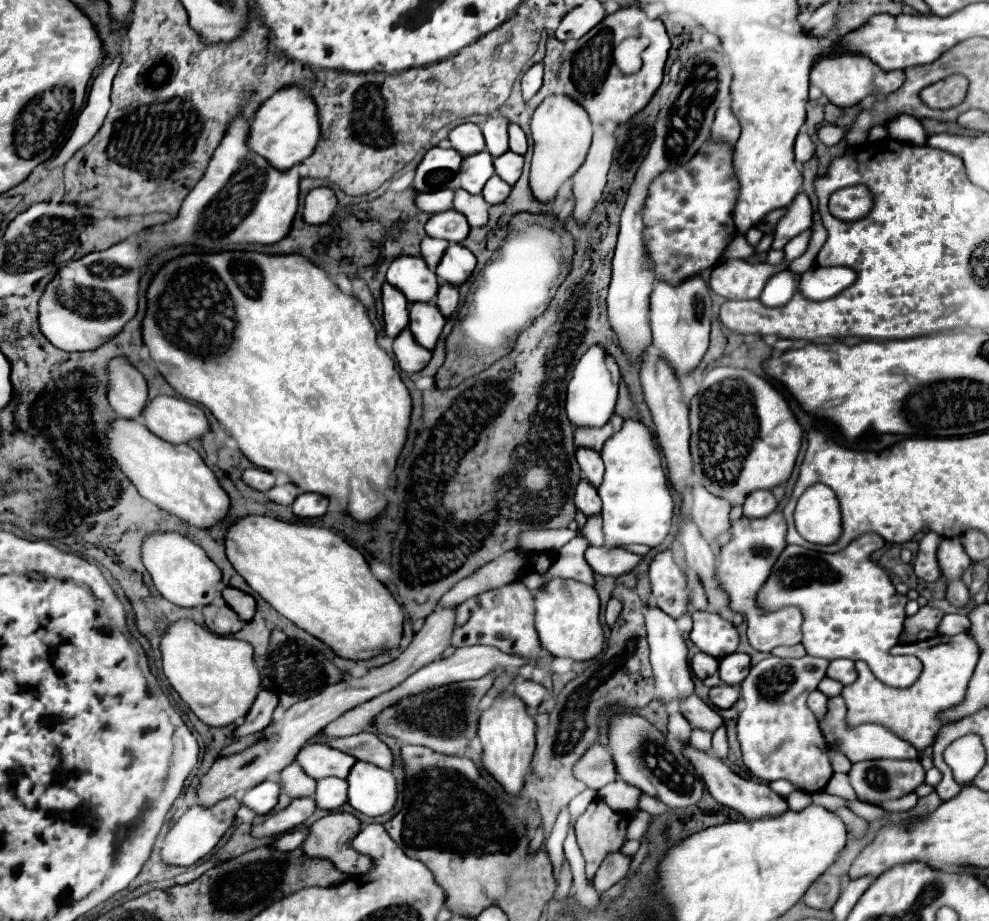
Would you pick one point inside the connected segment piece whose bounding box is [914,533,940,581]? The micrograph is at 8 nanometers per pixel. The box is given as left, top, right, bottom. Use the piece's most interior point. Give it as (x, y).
(924, 568)

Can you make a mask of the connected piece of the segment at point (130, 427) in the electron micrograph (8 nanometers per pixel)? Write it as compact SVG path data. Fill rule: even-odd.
M116 419L116 425L112 425L112 433L108 433L108 449L110 457L124 469L124 475L132 479L132 483L140 489L140 495L148 501L156 503L162 511L178 517L180 521L190 523L198 529L210 529L216 523L224 521L230 513L230 497L220 487L216 475L206 467L202 457L190 447L190 445L168 445L164 439L156 437L142 421L124 421Z

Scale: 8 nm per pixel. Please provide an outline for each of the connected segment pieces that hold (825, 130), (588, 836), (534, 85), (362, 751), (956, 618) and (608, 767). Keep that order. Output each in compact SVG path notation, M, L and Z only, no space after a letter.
M822 125L818 127L818 139L824 143L824 145L836 145L840 139L844 139L844 129L838 127L838 125Z
M594 799L576 821L578 847L586 859L586 875L592 881L608 851L618 851L626 843L630 819L610 809L602 799Z
M534 63L522 77L522 95L524 99L530 99L542 85L542 73L544 73L544 65L542 63Z
M360 733L360 735L352 735L352 737L344 737L344 739L326 739L326 741L320 741L320 743L326 743L330 747L336 747L340 751L346 751L350 755L354 755L356 759L362 759L362 761L368 761L368 763L374 763L376 767L384 767L384 769L394 769L394 755L390 751L390 747L380 741L374 733Z
M958 613L944 615L938 633L942 635L954 635L960 631L968 631L970 629L970 620L966 615L958 615Z
M592 745L588 753L584 753L584 757L578 761L574 773L576 777L580 777L580 781L584 781L594 791L618 779L612 753L604 745Z

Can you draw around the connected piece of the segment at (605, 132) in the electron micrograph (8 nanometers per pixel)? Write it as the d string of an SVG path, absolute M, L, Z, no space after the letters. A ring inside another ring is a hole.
M604 127L594 133L586 161L572 177L572 183L574 183L572 187L576 195L574 219L578 223L588 221L590 211L596 207L596 203L602 197L602 189L606 185L606 173L610 169L614 149L616 149L614 127Z

